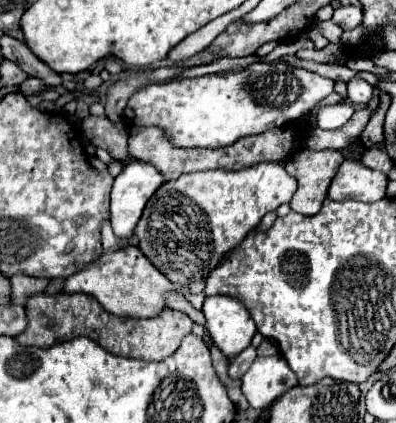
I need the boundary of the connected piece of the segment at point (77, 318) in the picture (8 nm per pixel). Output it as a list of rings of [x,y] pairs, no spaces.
[[[56,293],[56,295],[34,295],[26,303],[26,315],[28,315],[28,329],[16,337],[20,345],[32,345],[32,347],[52,347],[62,341],[70,341],[74,337],[90,337],[98,345],[102,345],[106,351],[120,355],[120,357],[132,357],[132,359],[144,359],[144,361],[160,361],[166,359],[180,347],[182,339],[192,331],[192,321],[188,315],[180,311],[162,311],[162,315],[154,319],[132,319],[132,317],[118,317],[104,311],[104,307],[90,295],[84,293]]]

